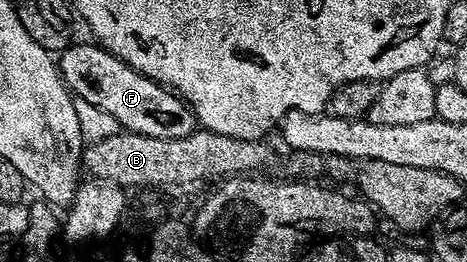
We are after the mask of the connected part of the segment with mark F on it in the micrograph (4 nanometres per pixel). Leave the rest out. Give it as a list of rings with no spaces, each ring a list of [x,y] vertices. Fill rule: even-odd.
[[[73,43],[58,57],[60,76],[79,100],[94,103],[94,107],[106,111],[106,115],[114,115],[121,130],[129,133],[150,135],[154,139],[178,139],[189,137],[194,132],[198,125],[196,116],[173,90],[134,71],[122,59],[100,48],[99,44],[91,44]]]

